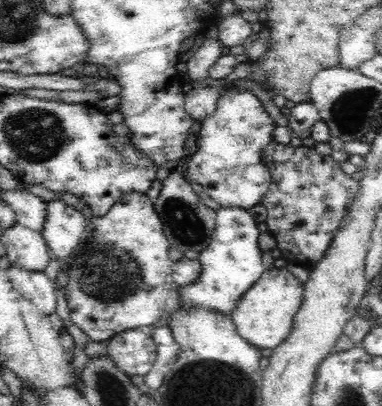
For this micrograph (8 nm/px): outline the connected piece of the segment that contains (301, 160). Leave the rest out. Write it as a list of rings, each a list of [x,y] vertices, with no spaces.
[[[272,140],[264,149],[263,162],[272,179],[266,194],[259,202],[267,210],[268,232],[276,239],[276,246],[288,263],[305,265],[310,269],[328,252],[344,214],[348,212],[348,208],[360,192],[360,183],[344,173],[340,163],[330,155],[318,154],[315,146],[292,147],[290,143],[284,145]]]

